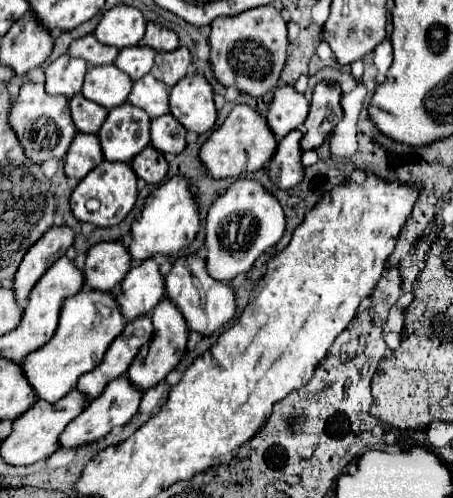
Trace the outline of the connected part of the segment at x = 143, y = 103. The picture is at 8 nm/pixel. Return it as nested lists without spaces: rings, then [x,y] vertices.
[[[152,74],[136,80],[132,86],[132,92],[128,96],[128,102],[138,108],[144,108],[150,118],[158,118],[162,114],[168,114],[170,112],[168,100],[170,100],[168,86],[164,86]]]

